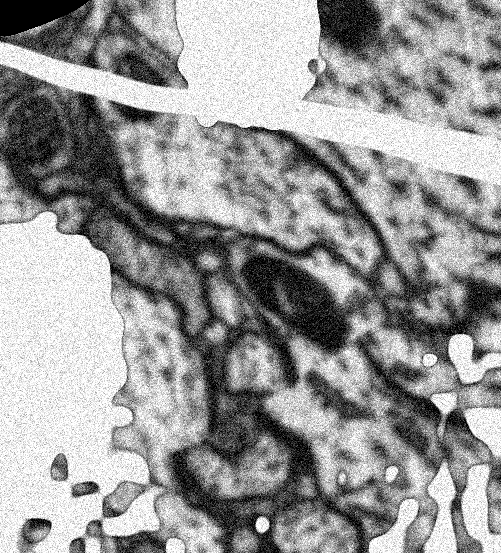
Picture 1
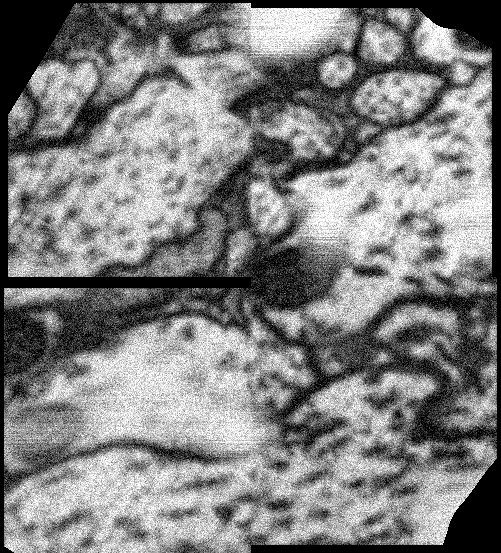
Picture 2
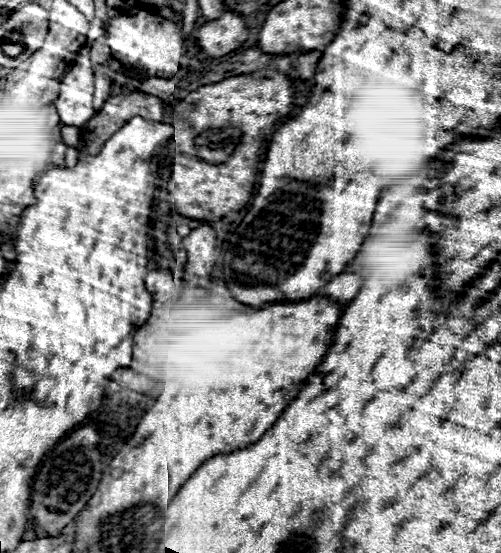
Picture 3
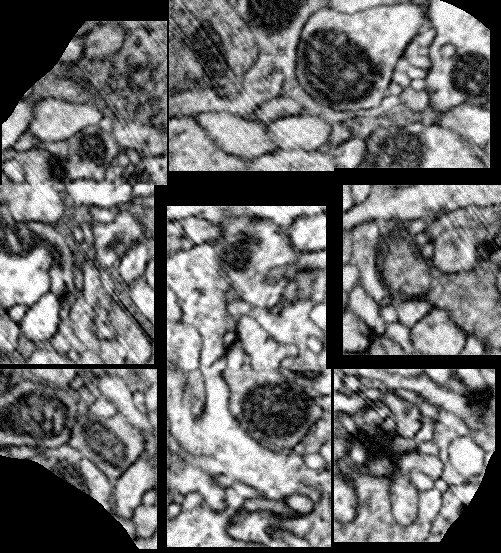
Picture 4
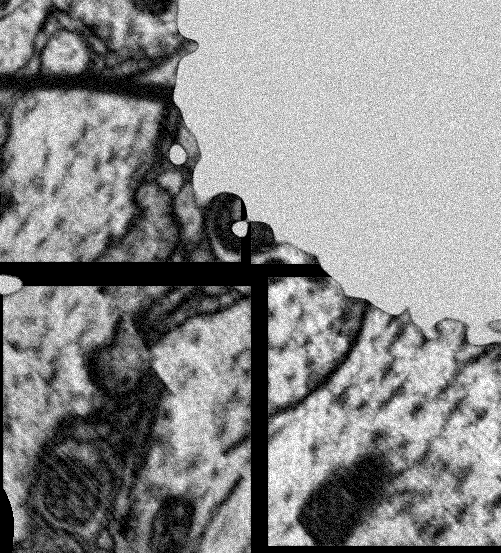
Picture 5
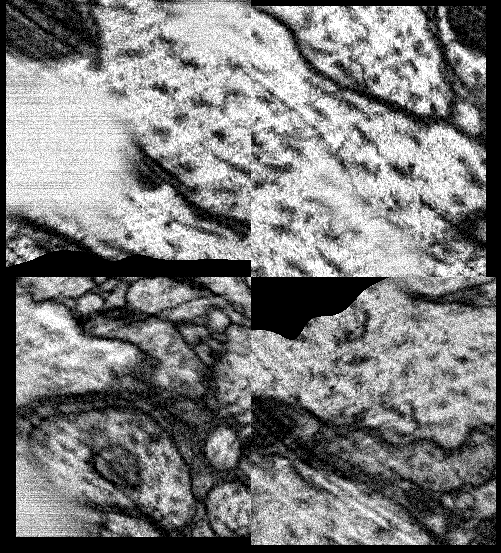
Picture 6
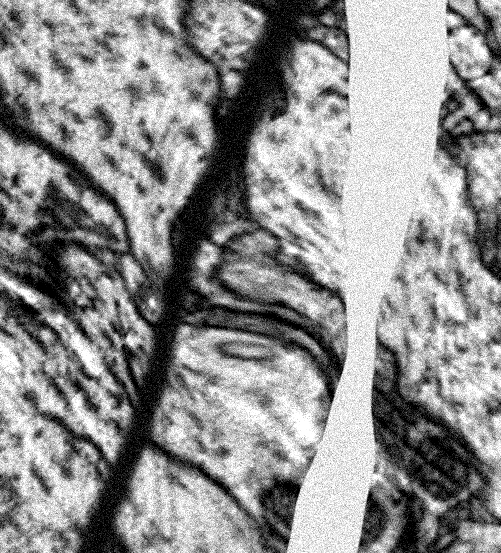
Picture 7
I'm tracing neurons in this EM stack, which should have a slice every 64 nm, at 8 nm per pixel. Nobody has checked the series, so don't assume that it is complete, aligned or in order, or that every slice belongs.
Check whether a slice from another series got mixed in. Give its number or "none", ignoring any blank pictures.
4

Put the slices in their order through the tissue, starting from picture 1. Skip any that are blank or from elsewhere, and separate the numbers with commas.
1, 5, 7, 2, 3, 6

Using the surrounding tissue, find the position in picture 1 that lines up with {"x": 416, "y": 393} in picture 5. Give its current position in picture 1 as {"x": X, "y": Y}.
{"x": 393, "y": 85}

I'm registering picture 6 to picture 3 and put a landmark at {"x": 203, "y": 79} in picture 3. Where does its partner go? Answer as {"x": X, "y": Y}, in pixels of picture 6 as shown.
{"x": 183, "y": 446}

